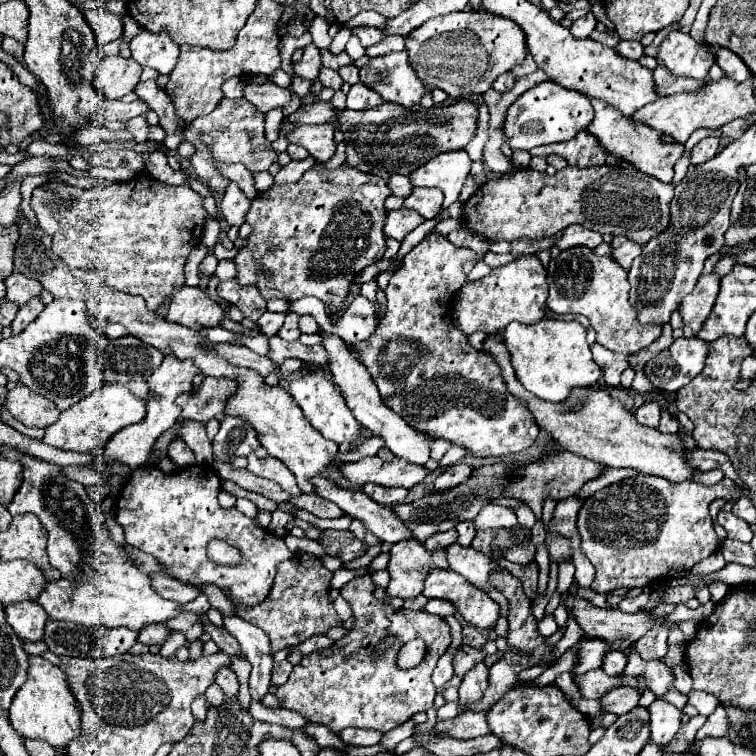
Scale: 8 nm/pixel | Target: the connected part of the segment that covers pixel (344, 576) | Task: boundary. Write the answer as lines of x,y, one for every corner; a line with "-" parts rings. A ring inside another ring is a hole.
363,567
359,569
339,569
333,573
333,578
331,580
332,589
340,589
345,583
349,583
351,579
355,577
361,577
363,575
369,575
369,567

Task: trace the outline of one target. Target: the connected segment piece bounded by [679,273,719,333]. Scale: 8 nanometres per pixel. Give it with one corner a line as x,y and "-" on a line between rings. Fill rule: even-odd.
709,273
701,275
701,279
697,279
697,287
681,301
679,307
681,319
685,325
693,329
693,333
699,333
701,325
709,317
717,293
719,293
719,275

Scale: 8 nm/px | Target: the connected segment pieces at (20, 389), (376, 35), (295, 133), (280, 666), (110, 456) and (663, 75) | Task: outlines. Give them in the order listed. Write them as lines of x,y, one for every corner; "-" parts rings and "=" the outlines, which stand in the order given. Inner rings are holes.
15,385
15,389
11,389
5,397
5,407
7,411
21,421
27,427
47,427
53,425
59,417
55,405
47,399
43,399
41,395
33,393
29,387
25,385
=
361,25
361,27
357,27
357,31
355,31
355,27
353,27
351,33
359,37
359,41
361,41
363,47
375,45
375,43
379,43
379,41
383,39
381,29
377,29
377,27
369,27
369,25
=
323,123
323,125
305,125
305,127
295,127
293,131
287,133
289,143
301,145
309,151
311,157
315,157
319,163
329,161
335,155
335,139
333,139
333,125
=
289,661
275,663
275,665
273,665
273,671
271,671
271,684
276,687
283,685
283,683
289,679
289,673
291,673
291,669
293,669
293,665
291,665
=
167,355
165,361
161,363
161,367
157,367
157,371
151,373
147,385
149,385
149,391
155,395
151,399
147,399
147,415
141,423
135,423
135,425
129,425
125,429
121,429
117,435
111,437
111,441
107,443
103,455
101,455
101,461
113,461
113,459
119,459
123,465
131,467
131,469
137,469
141,465
147,463
149,459
149,453
151,453
151,447
155,443
155,439
167,431
169,427
175,425
177,421
177,415
181,413
181,407
175,403
175,399
181,395
181,393
189,393
193,389
193,377
199,373
199,369
195,367
195,363
191,359
187,361
179,361
177,357
173,355
=
657,65
657,69
653,71
653,79
657,83
657,89
661,91
661,95
675,95
675,93
685,93
685,91
697,91
705,81
697,81
697,79
689,79
689,77
673,77
665,67

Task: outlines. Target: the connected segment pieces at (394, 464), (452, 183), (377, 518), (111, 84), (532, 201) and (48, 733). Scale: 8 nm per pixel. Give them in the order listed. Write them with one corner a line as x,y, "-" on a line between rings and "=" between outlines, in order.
365,457
357,463
341,465
341,475
355,487
375,483
381,487
413,487
423,481
429,471
421,465
409,465
405,459
381,461
379,457
=
465,149
447,151
437,155
437,159
429,159
429,163
417,167
409,177
415,187
437,187
444,195
442,208
447,208
457,201
463,181
471,171
471,159
=
313,477
315,495
339,505
347,515
365,523
365,527
379,537
383,543
397,543
403,539
413,539
413,533
389,507
381,507
369,499
361,489
347,489
325,477
=
119,55
105,57
97,71
95,85
103,97
107,99
121,99
123,95
131,93
141,77
141,65
133,59
123,59
=
601,165
601,167
587,167
587,169
565,167
557,171
553,177
549,177
547,173
533,171
529,167
517,167
511,177
485,183
477,189
477,193
465,203
463,223
469,231
475,231
487,239
505,239
509,243
521,237
529,237
529,239
553,237
567,225
577,223
597,233
623,235
627,239
633,239
635,243
645,245
649,239
653,239
657,233
669,227
671,199
673,199
673,185
665,185
653,179
651,175
637,171
631,165
=
29,657
29,679
17,691
9,713
13,729
19,735
23,735
25,739
45,741
55,749
65,749
73,739
83,733
81,709
77,699
71,695
69,685
65,683
65,675
43,657

